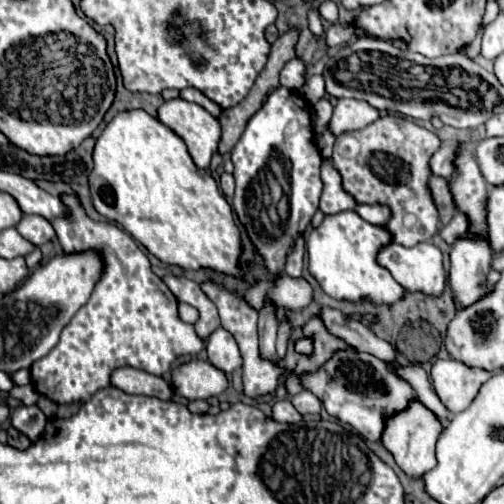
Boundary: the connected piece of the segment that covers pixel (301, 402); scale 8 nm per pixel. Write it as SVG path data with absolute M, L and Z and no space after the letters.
M303 391L303 393L297 393L291 397L291 403L293 407L301 413L301 415L307 415L307 413L319 413L321 411L321 401L309 393L309 391Z

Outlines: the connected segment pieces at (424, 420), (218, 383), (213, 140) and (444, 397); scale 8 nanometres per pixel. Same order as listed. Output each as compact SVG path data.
M413 401L407 411L401 411L387 419L385 433L383 433L383 447L395 457L399 467L413 477L421 477L425 471L435 467L435 443L441 435L443 427L437 417L419 401Z
M193 359L171 371L173 391L185 399L209 399L227 389L227 377L209 361Z
M171 99L159 107L159 121L187 143L189 155L197 167L209 167L211 155L217 151L221 137L219 121L213 115L209 115L201 105Z
M437 359L431 369L431 381L437 397L449 413L461 413L491 377L483 369L471 369L455 359Z

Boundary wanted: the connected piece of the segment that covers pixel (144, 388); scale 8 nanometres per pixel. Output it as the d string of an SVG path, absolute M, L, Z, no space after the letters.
M119 367L111 373L111 387L117 387L125 393L133 395L147 395L157 399L169 399L171 389L165 379L151 375L147 371L139 371L133 367Z

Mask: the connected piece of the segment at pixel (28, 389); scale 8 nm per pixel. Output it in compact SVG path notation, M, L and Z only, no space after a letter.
M32 384L23 385L23 387L15 385L15 387L9 391L9 395L21 395L21 403L25 403L25 405L35 405L39 398L39 394L35 393Z

